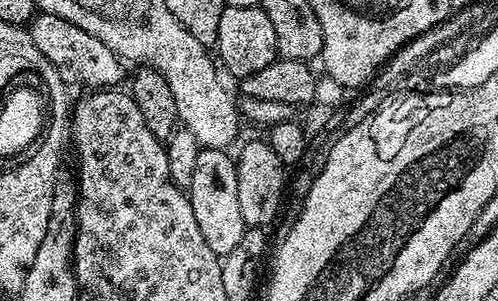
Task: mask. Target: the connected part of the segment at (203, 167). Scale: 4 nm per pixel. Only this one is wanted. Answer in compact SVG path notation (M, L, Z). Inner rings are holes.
M201 149L195 161L194 178L186 189L194 208L194 220L198 220L198 229L206 244L210 244L210 252L218 256L230 253L237 246L238 240L242 240L246 229L242 220L242 208L238 205L236 158L228 153L227 149Z

